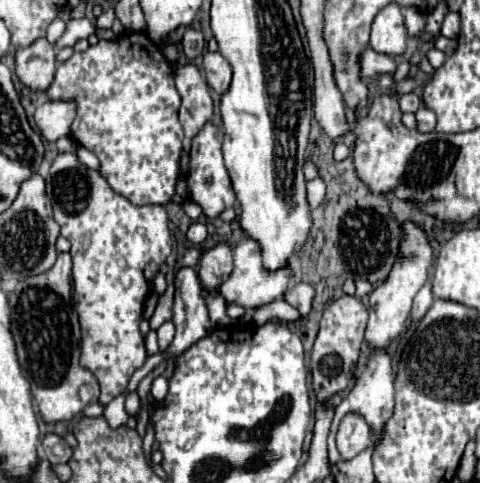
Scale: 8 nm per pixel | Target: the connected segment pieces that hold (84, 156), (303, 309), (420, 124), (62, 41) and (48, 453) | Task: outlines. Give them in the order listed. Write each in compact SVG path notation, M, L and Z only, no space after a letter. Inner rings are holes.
M79 148L79 150L77 150L77 156L81 158L81 162L83 162L85 166L89 166L89 168L93 168L93 170L99 170L99 168L101 168L101 164L99 164L97 156L93 156L93 152L89 152L89 150L85 150L85 148Z
M299 282L295 284L287 294L285 294L285 300L295 306L299 310L299 314L303 316L309 316L311 308L313 308L313 298L315 298L315 290L311 284L305 284L305 282Z
M421 106L421 108L415 112L415 116L417 116L417 130L419 130L419 132L431 132L431 130L435 128L435 122L437 122L435 112L429 110L427 106Z
M81 18L81 20L69 20L65 34L57 40L57 48L65 48L65 46L73 46L77 40L89 38L91 34L97 32L97 26L89 20L89 18Z
M45 434L45 438L41 440L41 448L43 448L43 456L55 466L55 464L67 464L73 456L71 446L57 434Z

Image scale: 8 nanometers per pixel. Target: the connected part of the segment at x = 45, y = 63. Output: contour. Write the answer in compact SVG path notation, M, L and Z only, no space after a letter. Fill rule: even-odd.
M41 38L35 44L15 52L15 66L19 80L27 88L45 92L55 76L55 48L45 38Z

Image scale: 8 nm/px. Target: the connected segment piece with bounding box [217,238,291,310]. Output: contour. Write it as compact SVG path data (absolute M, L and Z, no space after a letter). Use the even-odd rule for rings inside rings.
M247 238L243 240L245 244L237 244L235 248L235 268L229 276L229 280L225 284L221 284L221 288L217 288L217 294L225 298L225 302L229 304L237 304L237 306L243 306L245 310L255 310L259 306L265 306L277 298L283 296L289 280L291 280L291 272L289 268L283 268L283 270L277 270L277 272L267 272L263 270L263 264L261 264L261 252L259 252L259 246Z

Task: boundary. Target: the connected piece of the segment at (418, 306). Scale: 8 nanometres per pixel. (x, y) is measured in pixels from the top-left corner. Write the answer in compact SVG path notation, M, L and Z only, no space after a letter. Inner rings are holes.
M425 284L425 286L417 292L417 296L415 296L415 300L413 300L411 318L413 318L413 320L421 320L421 318L425 316L425 312L431 308L431 304L433 304L431 286L429 286L429 284Z

